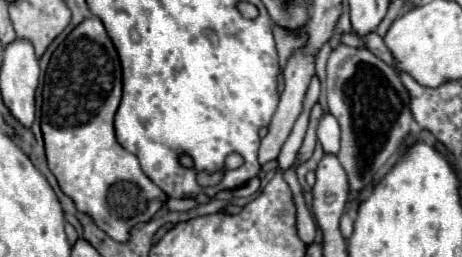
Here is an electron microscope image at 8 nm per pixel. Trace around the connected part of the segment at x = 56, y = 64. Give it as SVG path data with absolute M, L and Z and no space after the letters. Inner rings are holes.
M98 17L84 19L66 41L54 51L44 77L42 135L46 143L48 167L56 175L60 189L74 201L76 209L90 215L94 223L114 241L128 241L128 231L142 221L150 221L166 201L164 191L140 173L138 157L128 153L114 137L114 115L122 97L122 69L118 53Z

